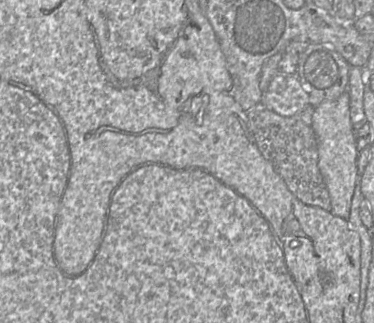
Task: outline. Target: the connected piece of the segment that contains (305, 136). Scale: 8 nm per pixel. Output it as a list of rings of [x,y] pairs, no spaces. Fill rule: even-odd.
[[[260,103],[246,112],[249,130],[261,154],[282,177],[290,192],[305,205],[317,206],[330,212],[329,192],[318,167],[317,140],[312,128],[314,109],[308,104],[297,114],[284,117]]]

